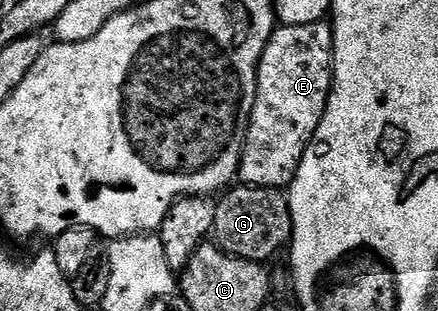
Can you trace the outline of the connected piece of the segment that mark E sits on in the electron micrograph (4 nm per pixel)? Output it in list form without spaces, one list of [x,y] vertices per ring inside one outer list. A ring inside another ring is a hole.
[[[322,21],[311,25],[287,25],[286,27],[274,26],[271,37],[267,41],[267,49],[263,49],[263,57],[259,61],[257,70],[257,92],[255,93],[255,105],[251,109],[251,121],[247,129],[247,137],[241,154],[241,169],[239,179],[242,184],[251,187],[275,187],[278,189],[288,188],[292,183],[295,173],[301,164],[303,153],[307,149],[309,139],[315,137],[315,129],[319,129],[319,121],[323,121],[323,113],[327,109],[329,94],[333,88],[333,25],[332,22]]]

